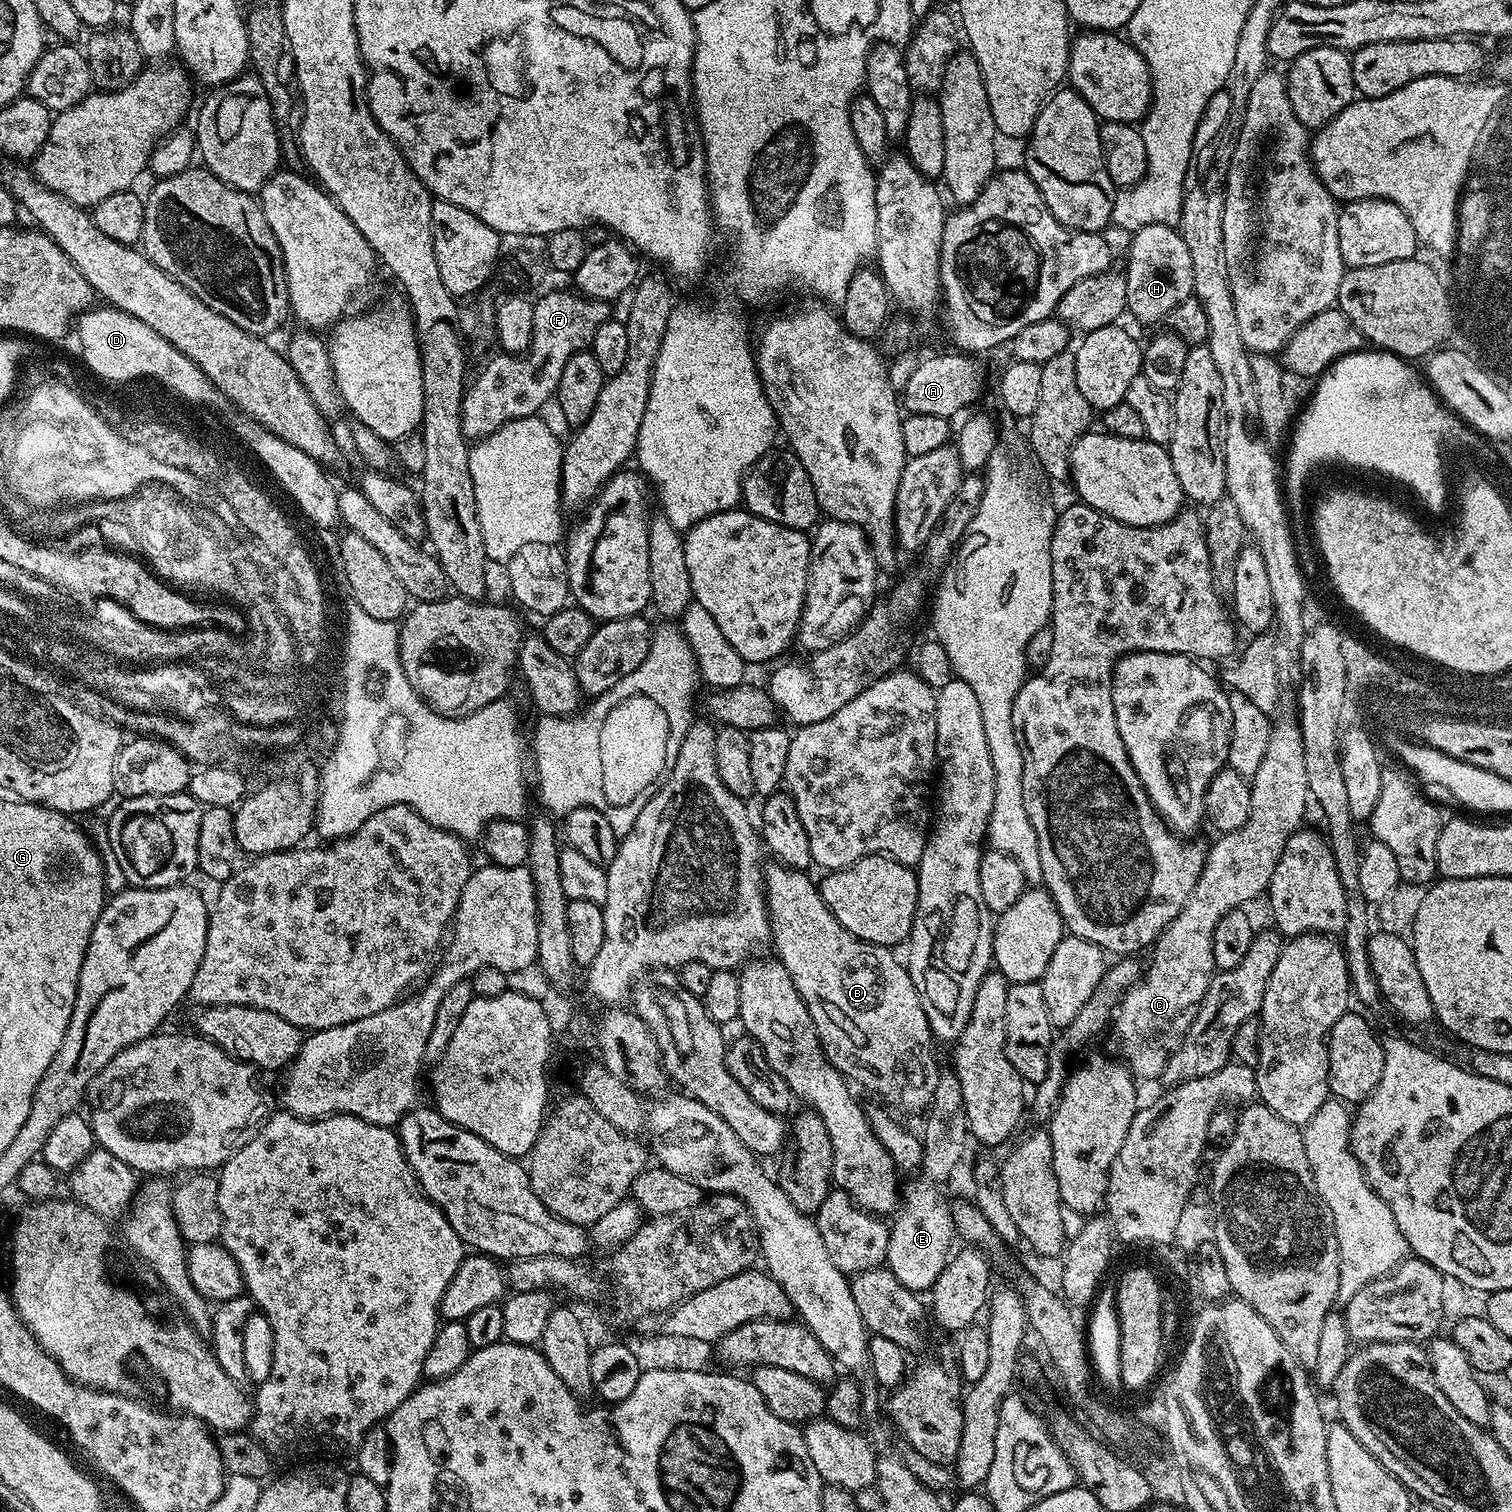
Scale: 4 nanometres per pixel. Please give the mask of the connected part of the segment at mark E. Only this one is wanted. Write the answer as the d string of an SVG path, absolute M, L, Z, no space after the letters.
M941 1071L936 1077L936 1089L932 1095L932 1103L926 1109L928 1117L924 1120L924 1134L922 1133L924 1158L922 1167L919 1169L917 1180L912 1180L908 1185L903 1185L902 1195L898 1200L898 1207L891 1217L888 1229L888 1259L886 1266L911 1292L924 1294L931 1289L932 1284L942 1274L947 1266L950 1253L953 1251L952 1239L957 1239L955 1224L951 1218L949 1201L944 1201L940 1193L940 1183L955 1170L964 1156L964 1147L970 1144L968 1131L968 1119L966 1118L966 1106L962 1102L962 1086L958 1082L955 1071Z

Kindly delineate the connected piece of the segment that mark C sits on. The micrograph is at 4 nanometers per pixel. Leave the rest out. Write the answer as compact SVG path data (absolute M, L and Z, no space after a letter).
M1295 715L1284 716L1272 724L1272 740L1266 748L1260 769L1250 777L1250 818L1239 832L1215 837L1217 840L1213 842L1212 848L1210 844L1207 849L1202 874L1190 898L1178 918L1174 918L1174 922L1156 939L1151 949L1152 961L1146 964L1142 979L1119 997L1114 1013L1116 1048L1120 1051L1119 1059L1137 1081L1159 1081L1160 1075L1166 1070L1166 1062L1170 1062L1170 1054L1178 1050L1182 1038L1186 1038L1186 1030L1190 1030L1190 1022L1194 1022L1202 998L1206 998L1212 977L1218 971L1214 962L1214 926L1218 926L1218 922L1227 912L1243 909L1248 906L1244 904L1258 899L1259 896L1261 899L1267 893L1270 878L1274 878L1274 866L1278 866L1278 858L1282 858L1286 842L1295 832L1299 832L1305 823L1304 811L1307 810L1308 804L1310 808L1300 725Z

